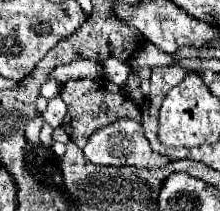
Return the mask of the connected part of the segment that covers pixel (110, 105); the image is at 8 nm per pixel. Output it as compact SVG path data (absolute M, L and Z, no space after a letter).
M70 80L62 86L60 98L66 102L68 112L64 116L64 130L70 136L70 140L78 146L84 148L90 134L110 126L122 118L128 120L140 120L140 110L134 108L134 104L130 104L130 99L120 90L120 86L116 86L114 82L110 84L102 84L100 80Z

